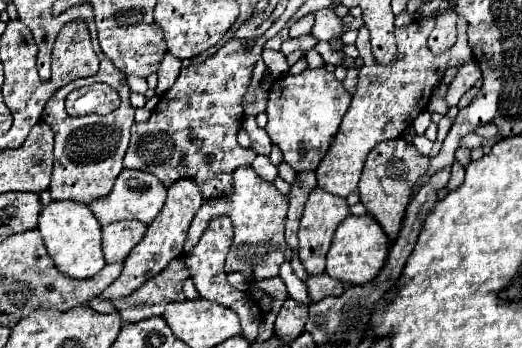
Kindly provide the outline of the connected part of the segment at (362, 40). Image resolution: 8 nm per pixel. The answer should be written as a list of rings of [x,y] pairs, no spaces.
[[[362,26],[362,28],[358,30],[356,48],[360,50],[362,60],[374,60],[374,58],[372,58],[372,52],[370,52],[370,32],[368,32],[368,28],[366,28],[366,26]]]

